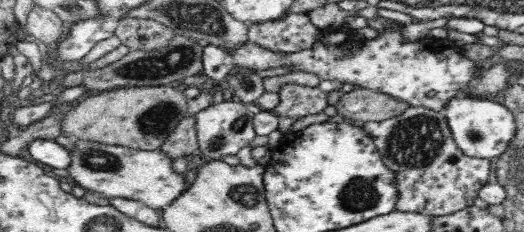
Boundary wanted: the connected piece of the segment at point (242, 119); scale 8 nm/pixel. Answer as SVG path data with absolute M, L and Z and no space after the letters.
M227 98L218 105L199 111L195 116L199 148L212 160L220 160L226 155L236 155L242 147L250 145L257 135L253 124L254 114L246 108L244 102L234 103Z

